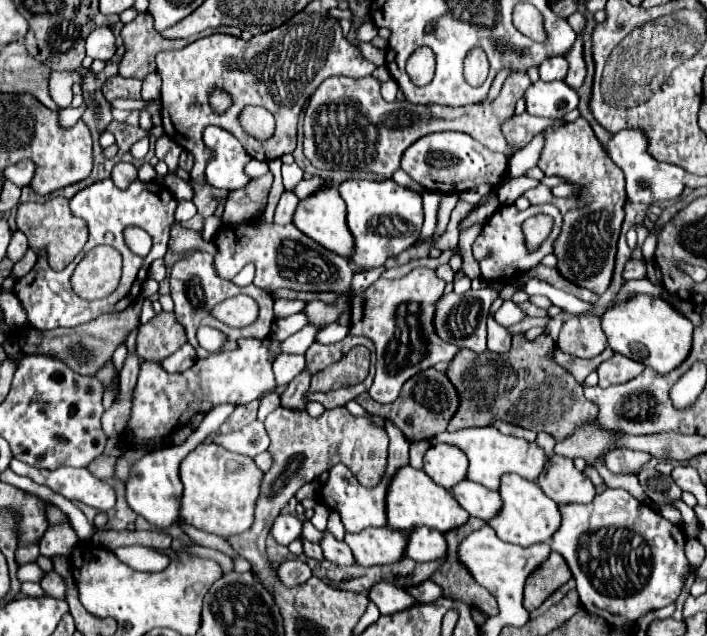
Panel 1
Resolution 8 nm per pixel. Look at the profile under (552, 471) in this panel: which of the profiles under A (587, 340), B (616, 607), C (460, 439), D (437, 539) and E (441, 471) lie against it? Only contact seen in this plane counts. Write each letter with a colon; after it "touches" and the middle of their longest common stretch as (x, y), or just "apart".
A: apart
B: touches (578, 502)
C: touches (543, 469)
D: apart
E: apart

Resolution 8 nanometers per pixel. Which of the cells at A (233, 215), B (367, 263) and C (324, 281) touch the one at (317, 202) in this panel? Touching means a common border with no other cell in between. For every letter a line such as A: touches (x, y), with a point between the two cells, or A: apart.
A: apart
B: touches (346, 220)
C: touches (318, 242)

